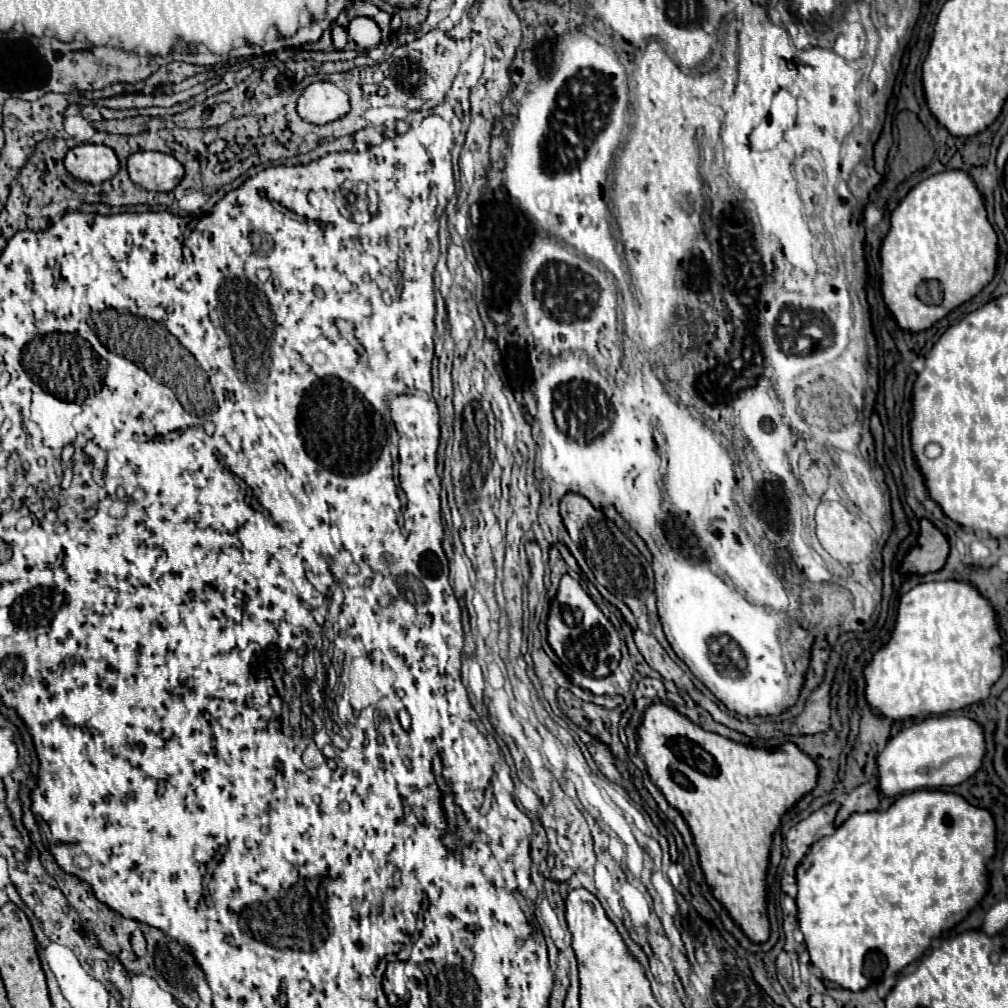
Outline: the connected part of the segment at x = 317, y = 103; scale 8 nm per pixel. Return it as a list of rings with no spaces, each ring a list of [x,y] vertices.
[[[331,82],[309,84],[297,104],[299,116],[305,122],[317,126],[343,118],[349,108],[349,94],[345,92],[345,88],[339,88]]]

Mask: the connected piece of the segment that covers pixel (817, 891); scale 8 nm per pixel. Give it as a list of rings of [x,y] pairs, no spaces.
[[[920,789],[909,794],[903,794],[901,798],[895,800],[887,810],[871,810],[863,814],[853,814],[849,816],[833,836],[825,836],[817,840],[809,854],[801,860],[797,868],[797,908],[799,908],[799,930],[805,936],[805,944],[811,956],[811,964],[821,970],[823,978],[829,982],[837,982],[841,988],[859,992],[867,986],[877,986],[885,978],[891,978],[899,974],[907,964],[915,962],[931,944],[933,936],[937,938],[943,930],[953,928],[959,924],[979,902],[981,898],[989,892],[989,876],[987,876],[987,862],[995,854],[995,820],[989,810],[971,806],[963,796],[952,791],[941,789]]]

